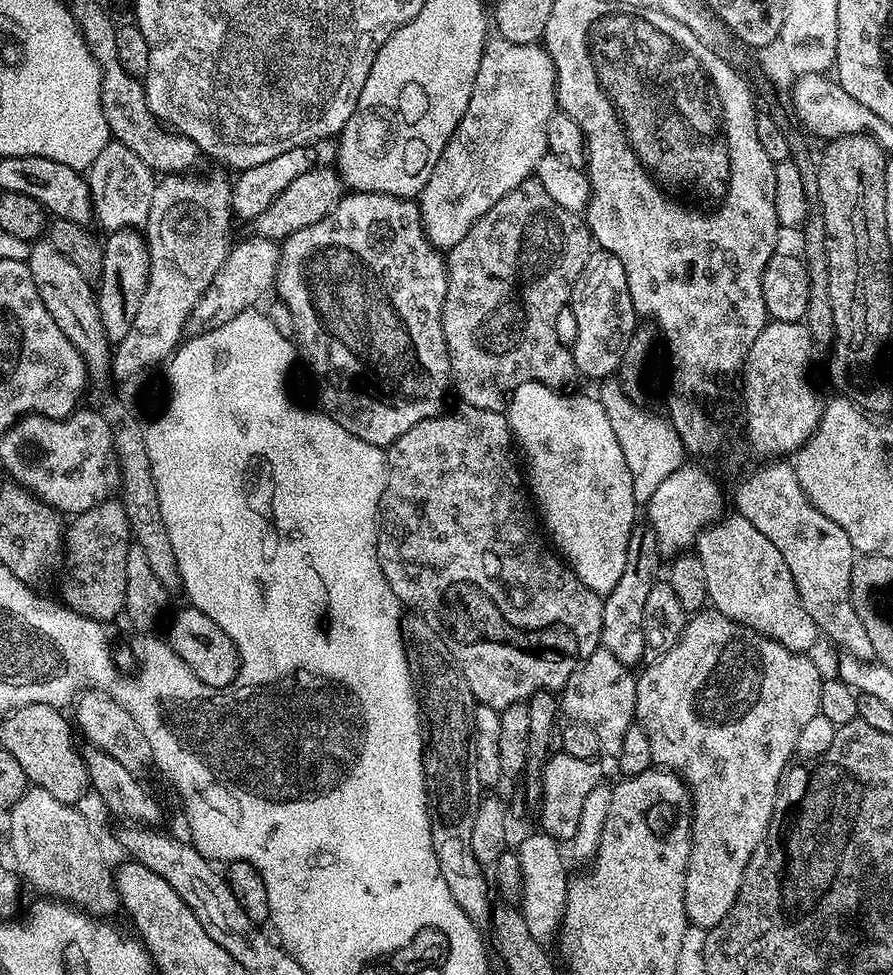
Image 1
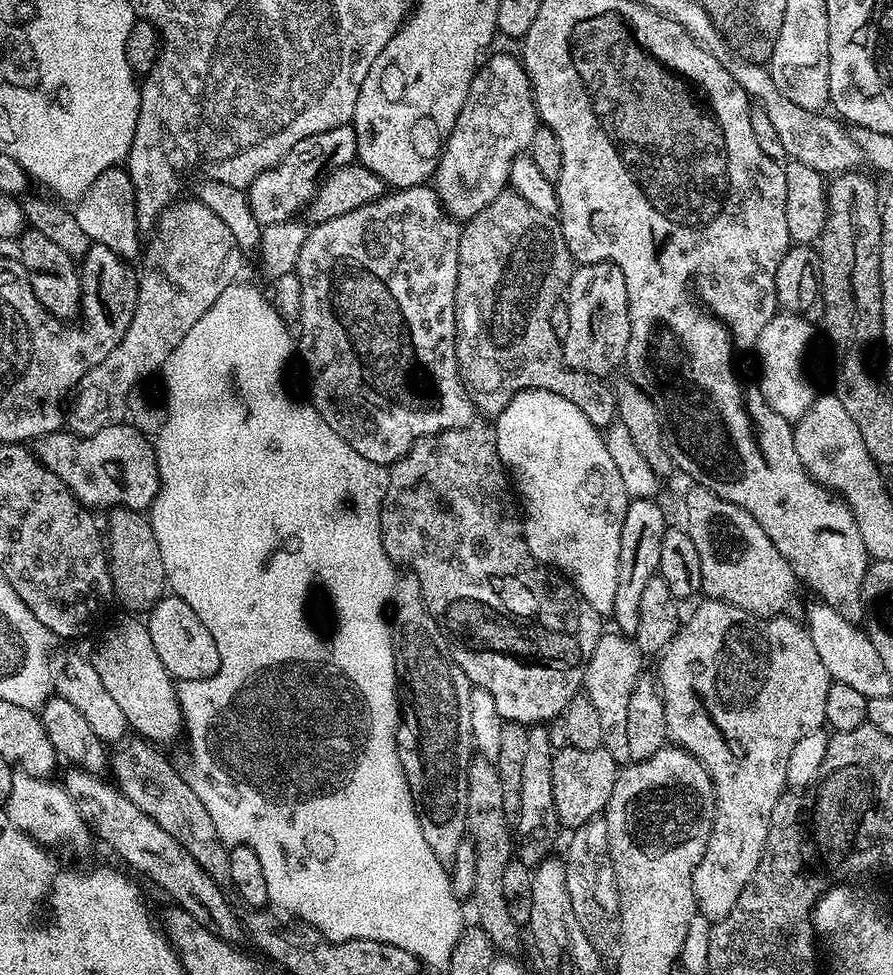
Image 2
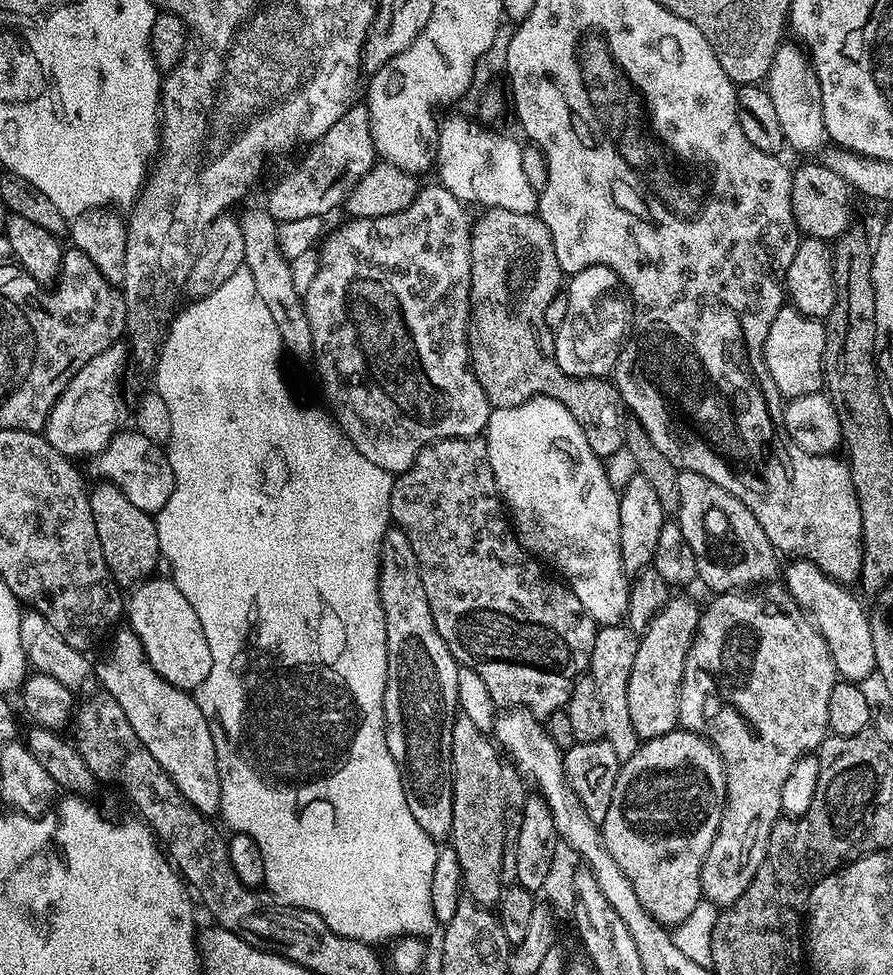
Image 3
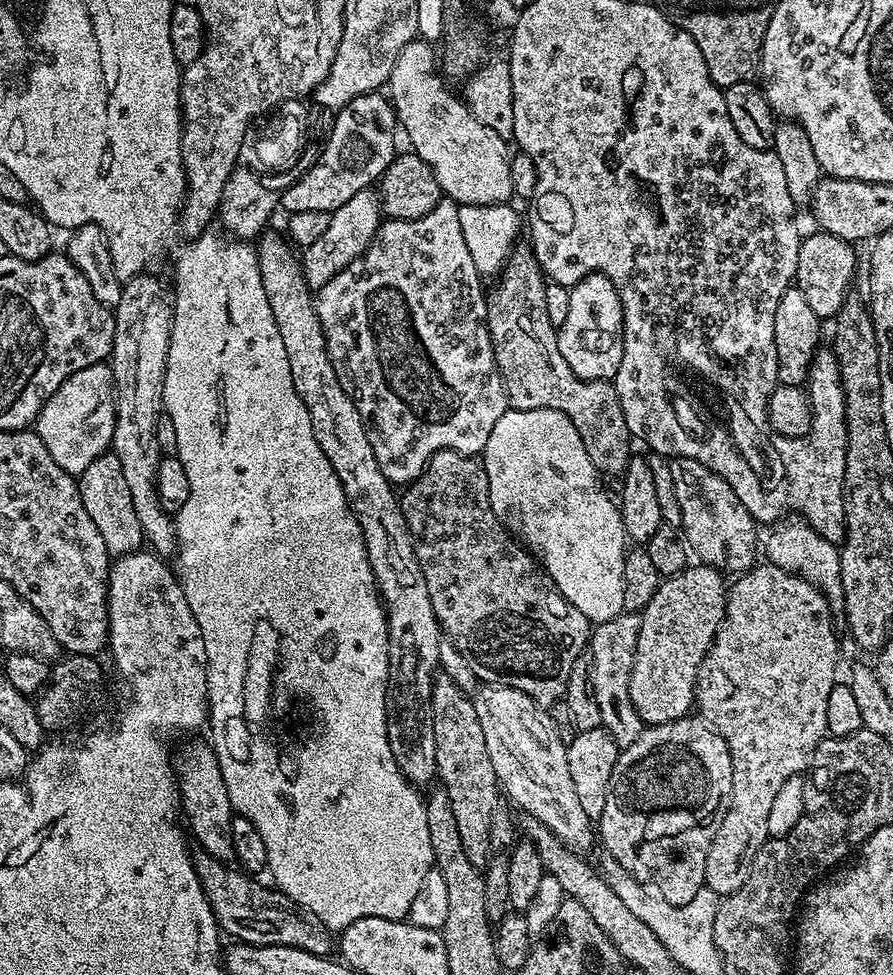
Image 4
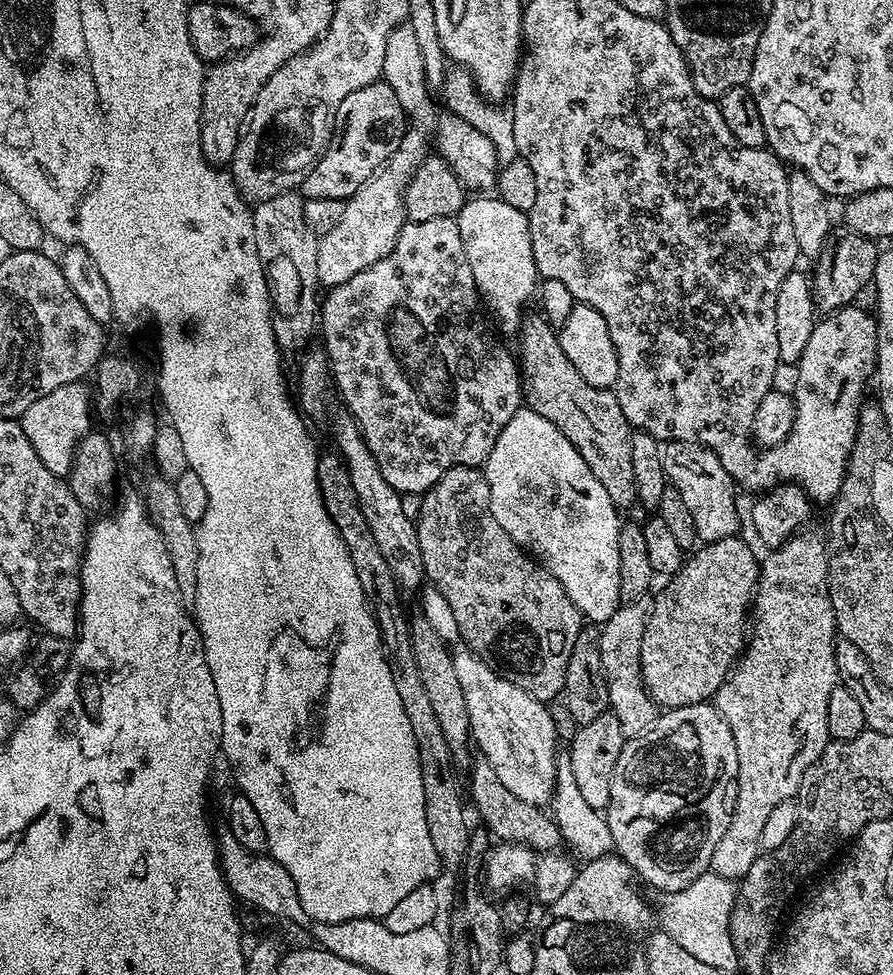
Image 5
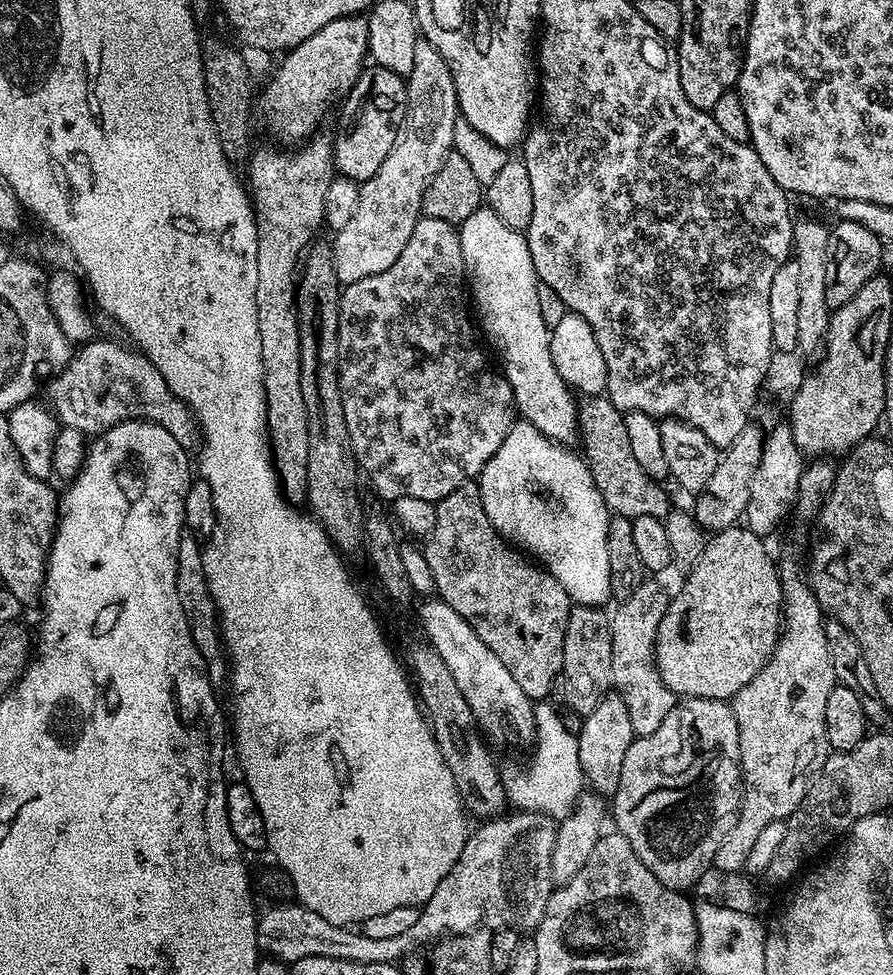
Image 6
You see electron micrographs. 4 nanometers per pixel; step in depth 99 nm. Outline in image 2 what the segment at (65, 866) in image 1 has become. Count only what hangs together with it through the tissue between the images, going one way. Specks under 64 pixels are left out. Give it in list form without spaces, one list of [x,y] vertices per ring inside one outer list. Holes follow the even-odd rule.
[[[19,770],[13,771],[13,776],[14,782],[10,790],[10,798],[6,798],[2,810],[8,815],[10,822],[14,822],[14,826],[18,826],[18,830],[22,830],[29,838],[45,846],[84,844],[87,842],[88,836],[90,840],[90,829],[84,823],[82,814],[78,814],[78,806],[74,806],[74,798],[70,798],[70,794],[66,794],[63,783],[56,781],[55,784],[55,779],[31,776]]]

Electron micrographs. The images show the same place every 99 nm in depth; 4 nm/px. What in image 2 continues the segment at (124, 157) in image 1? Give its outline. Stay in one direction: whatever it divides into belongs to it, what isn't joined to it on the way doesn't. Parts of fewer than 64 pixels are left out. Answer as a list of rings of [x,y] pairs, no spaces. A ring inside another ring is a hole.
[[[123,167],[107,168],[86,190],[86,194],[75,201],[74,211],[82,230],[94,244],[108,246],[125,262],[139,257],[142,252],[142,236],[136,223],[136,199],[134,186],[130,182],[127,171]],[[137,232],[137,233],[136,233]]]

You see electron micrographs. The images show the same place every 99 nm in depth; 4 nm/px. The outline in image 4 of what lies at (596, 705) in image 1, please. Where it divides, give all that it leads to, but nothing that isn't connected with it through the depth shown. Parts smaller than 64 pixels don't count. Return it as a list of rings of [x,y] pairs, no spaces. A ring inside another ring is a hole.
[[[623,611],[619,616],[595,625],[590,632],[592,654],[592,685],[598,702],[600,722],[622,750],[630,747],[644,732],[644,720],[630,702],[630,670],[634,666],[634,654],[638,646],[640,617],[635,612]]]

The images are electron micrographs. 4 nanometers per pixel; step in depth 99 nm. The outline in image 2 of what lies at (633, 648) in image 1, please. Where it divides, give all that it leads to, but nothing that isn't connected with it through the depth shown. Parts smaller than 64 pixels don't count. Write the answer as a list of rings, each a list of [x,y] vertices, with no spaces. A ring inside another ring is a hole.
[[[652,498],[629,499],[626,518],[622,522],[622,542],[618,554],[618,586],[614,593],[614,610],[610,620],[615,631],[635,634],[638,630],[638,609],[645,586],[660,571],[662,538],[670,526],[664,521],[664,512]]]

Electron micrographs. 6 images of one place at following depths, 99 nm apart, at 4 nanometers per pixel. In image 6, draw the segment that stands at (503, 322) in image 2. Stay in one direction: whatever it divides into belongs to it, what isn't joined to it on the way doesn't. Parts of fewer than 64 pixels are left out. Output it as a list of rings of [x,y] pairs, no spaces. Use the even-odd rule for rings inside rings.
[[[588,398],[579,405],[580,432],[584,449],[582,455],[592,471],[594,482],[606,502],[609,513],[624,516],[627,520],[643,516],[665,517],[670,511],[664,484],[653,480],[642,466],[630,447],[624,413],[619,412],[607,398]]]

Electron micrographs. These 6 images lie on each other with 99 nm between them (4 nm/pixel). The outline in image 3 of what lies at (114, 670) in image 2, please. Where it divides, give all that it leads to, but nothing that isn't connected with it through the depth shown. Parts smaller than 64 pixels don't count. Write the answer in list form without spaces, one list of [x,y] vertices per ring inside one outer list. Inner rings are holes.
[[[119,627],[113,633],[111,640],[109,648],[94,664],[94,676],[101,683],[99,684],[101,689],[108,692],[125,711],[127,721],[133,727],[138,740],[162,766],[162,770],[169,774],[170,780],[174,782],[183,797],[204,816],[210,818],[217,815],[221,804],[221,779],[218,778],[217,755],[214,754],[213,738],[205,715],[202,714],[195,697],[185,689],[175,687],[161,678],[145,658],[141,640],[131,628]]]

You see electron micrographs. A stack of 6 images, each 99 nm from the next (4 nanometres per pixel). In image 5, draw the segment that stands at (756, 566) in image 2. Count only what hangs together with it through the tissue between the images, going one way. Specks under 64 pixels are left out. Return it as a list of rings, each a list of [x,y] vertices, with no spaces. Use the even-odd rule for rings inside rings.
[[[665,440],[660,445],[660,457],[667,483],[676,488],[678,494],[682,494],[682,502],[686,502],[690,518],[694,518],[694,530],[701,541],[721,540],[741,531],[740,512],[736,509],[735,498],[732,497],[738,492],[737,485],[710,449],[694,442]]]

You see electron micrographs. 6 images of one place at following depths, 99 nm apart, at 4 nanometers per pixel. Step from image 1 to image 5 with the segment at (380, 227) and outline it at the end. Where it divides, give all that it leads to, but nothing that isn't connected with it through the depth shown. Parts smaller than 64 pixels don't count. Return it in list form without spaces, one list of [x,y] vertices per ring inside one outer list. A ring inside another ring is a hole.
[[[447,216],[446,218],[430,218],[430,222],[408,222],[398,234],[398,242],[394,242],[394,250],[390,250],[390,254],[386,254],[386,258],[382,258],[378,262],[374,262],[374,266],[370,266],[366,270],[362,270],[362,274],[354,274],[354,278],[350,278],[350,282],[342,282],[338,286],[327,289],[326,295],[323,297],[322,307],[318,312],[318,324],[324,328],[324,341],[322,347],[328,353],[328,362],[332,366],[332,378],[334,387],[338,393],[339,399],[342,401],[343,407],[347,408],[356,423],[360,426],[360,432],[366,438],[366,446],[370,446],[370,450],[374,454],[374,458],[378,462],[378,466],[382,470],[382,478],[386,478],[386,482],[390,482],[390,486],[394,486],[394,490],[401,494],[409,494],[408,492],[416,492],[415,494],[423,494],[429,488],[434,486],[434,482],[438,482],[438,478],[442,478],[442,474],[446,474],[446,470],[450,470],[456,466],[470,466],[475,468],[483,465],[488,459],[490,450],[494,450],[494,442],[498,442],[498,434],[502,434],[504,424],[510,422],[510,418],[514,418],[514,414],[519,412],[522,407],[522,377],[518,367],[518,360],[515,355],[512,356],[492,337],[492,332],[488,329],[488,324],[484,321],[485,313],[482,311],[482,301],[476,290],[474,282],[474,274],[470,270],[470,262],[466,258],[466,246],[462,246],[462,234],[458,234],[458,222],[455,216]]]

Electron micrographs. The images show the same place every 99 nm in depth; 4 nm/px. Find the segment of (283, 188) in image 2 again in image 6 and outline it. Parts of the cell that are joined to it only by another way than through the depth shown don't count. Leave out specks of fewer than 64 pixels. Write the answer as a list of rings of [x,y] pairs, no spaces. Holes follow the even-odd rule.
[[[377,66],[365,67],[353,86],[343,97],[344,109],[340,112],[340,133],[334,136],[332,163],[341,177],[355,182],[369,180],[378,174],[378,166],[394,138],[398,138],[398,126],[408,109],[408,86],[403,75]]]

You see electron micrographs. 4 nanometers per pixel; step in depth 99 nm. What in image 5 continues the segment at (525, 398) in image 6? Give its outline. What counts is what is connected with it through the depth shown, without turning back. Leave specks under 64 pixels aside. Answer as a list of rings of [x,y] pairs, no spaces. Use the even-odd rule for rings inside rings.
[[[476,194],[465,199],[455,218],[483,307],[501,320],[502,331],[515,333],[525,319],[524,307],[527,306],[528,299],[531,296],[533,299],[538,288],[528,213],[514,210],[514,206],[506,206],[506,202],[495,195]]]

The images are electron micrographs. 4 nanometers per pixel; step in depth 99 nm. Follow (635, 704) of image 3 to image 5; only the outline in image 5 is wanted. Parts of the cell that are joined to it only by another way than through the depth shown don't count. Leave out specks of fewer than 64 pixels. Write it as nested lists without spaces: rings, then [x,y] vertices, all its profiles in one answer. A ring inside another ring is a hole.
[[[739,535],[727,536],[697,547],[676,575],[665,583],[668,585],[664,593],[656,601],[651,601],[646,630],[642,634],[642,678],[650,698],[661,709],[711,701],[746,647],[746,625],[750,620],[762,564],[758,556],[756,560],[755,550],[740,539]]]

